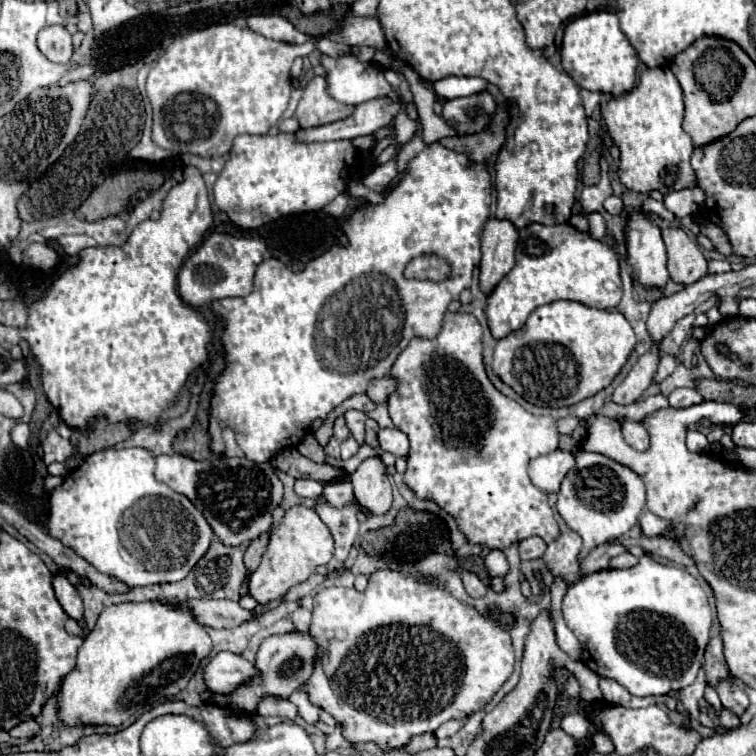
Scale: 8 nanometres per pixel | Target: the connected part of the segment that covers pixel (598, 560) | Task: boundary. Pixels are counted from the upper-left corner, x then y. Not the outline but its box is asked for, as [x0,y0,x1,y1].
[581,544,627,575]

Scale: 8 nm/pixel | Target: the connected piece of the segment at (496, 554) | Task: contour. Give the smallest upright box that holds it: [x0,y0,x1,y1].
[485,548,507,576]

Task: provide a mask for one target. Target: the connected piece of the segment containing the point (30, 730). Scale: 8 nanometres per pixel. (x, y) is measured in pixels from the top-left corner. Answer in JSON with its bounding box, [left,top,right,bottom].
[9,720,39,738]

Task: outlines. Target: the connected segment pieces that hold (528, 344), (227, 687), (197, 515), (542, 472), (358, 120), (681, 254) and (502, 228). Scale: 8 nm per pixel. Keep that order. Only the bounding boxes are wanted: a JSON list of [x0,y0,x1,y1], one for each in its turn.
[[493,300,635,406],[205,652,261,694],[47,448,213,586],[529,450,573,494],[295,96,399,142],[663,228,707,286],[479,220,517,294]]

